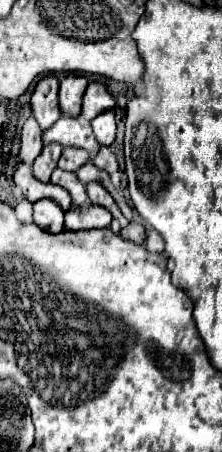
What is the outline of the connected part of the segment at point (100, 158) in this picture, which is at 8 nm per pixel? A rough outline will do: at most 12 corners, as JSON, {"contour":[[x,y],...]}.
{"contour":[[101,146],[91,158],[97,168],[105,168],[109,174],[117,170],[115,154],[109,146]]}

